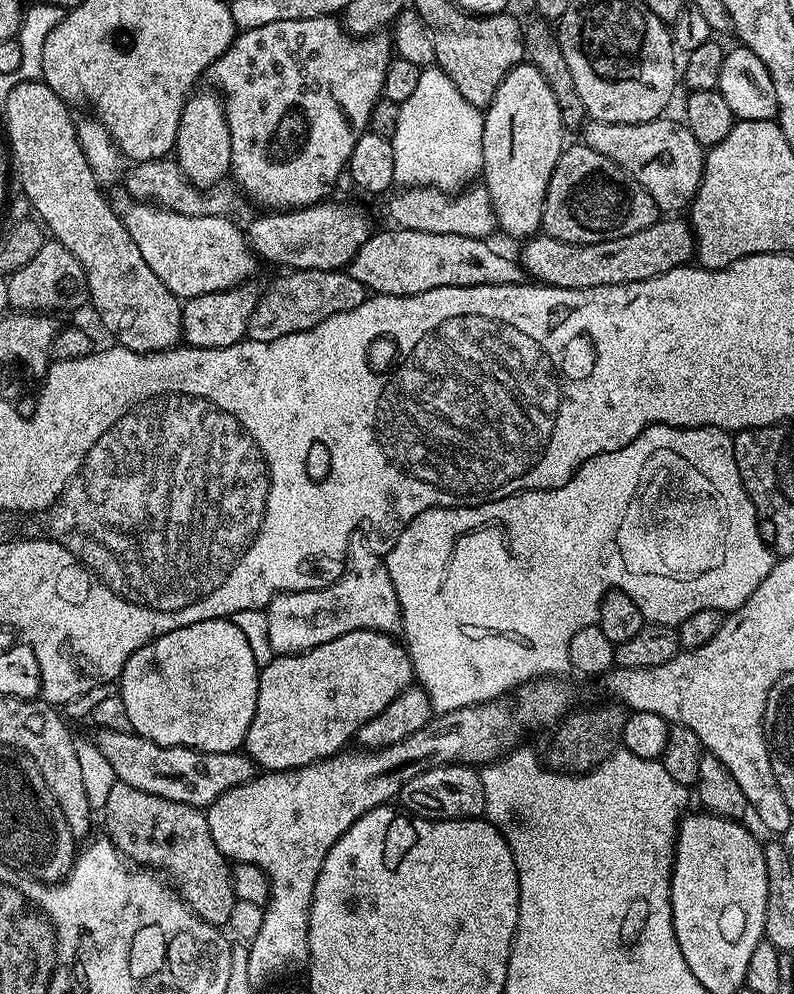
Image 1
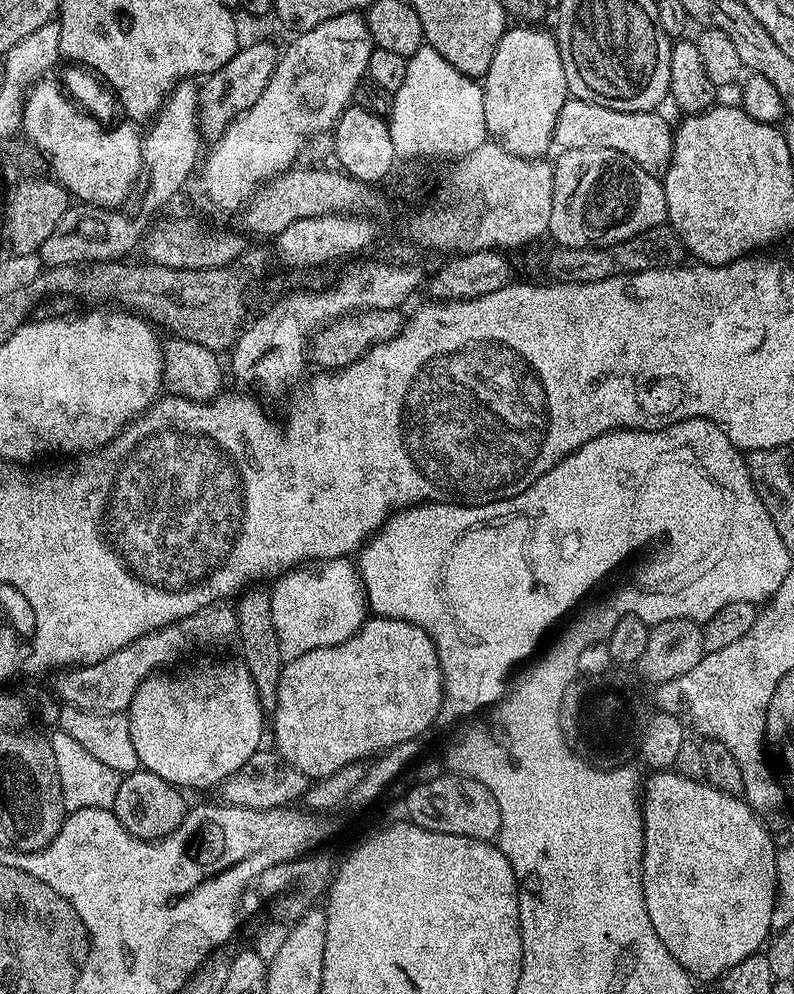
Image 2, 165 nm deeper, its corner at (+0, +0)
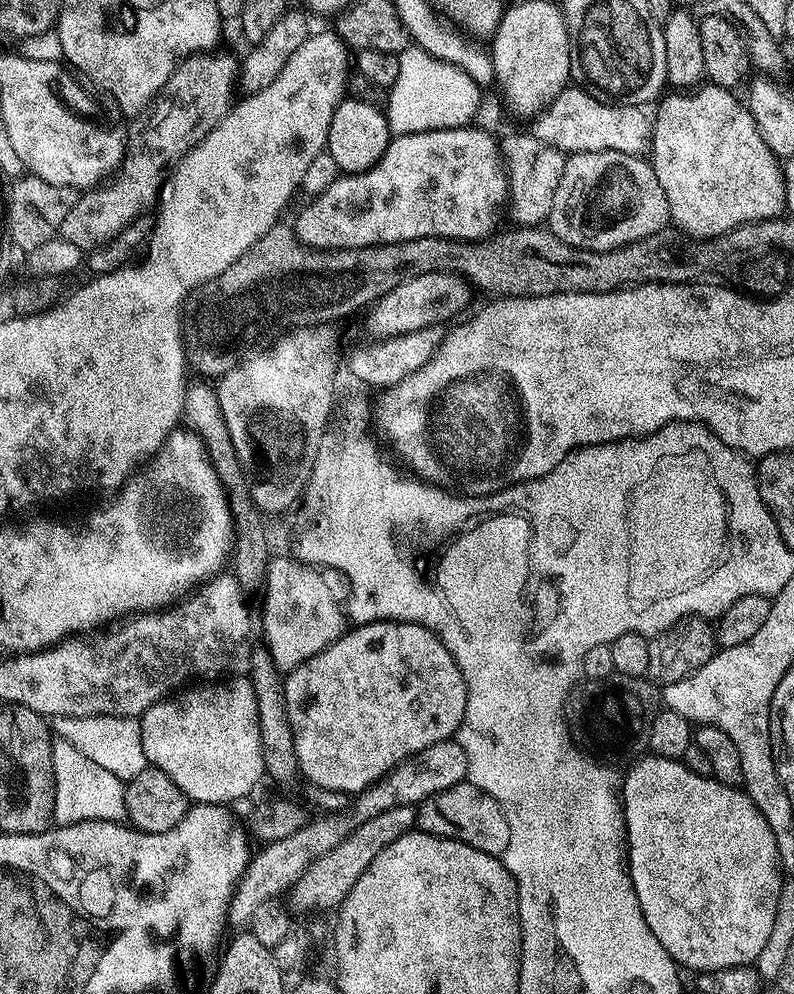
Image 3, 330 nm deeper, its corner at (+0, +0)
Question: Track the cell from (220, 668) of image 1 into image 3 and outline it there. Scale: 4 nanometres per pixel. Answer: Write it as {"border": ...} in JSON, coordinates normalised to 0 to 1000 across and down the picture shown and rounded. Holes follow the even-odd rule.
{"border":[[[316,683],[287,684],[283,688],[280,686],[257,686],[253,692],[238,691],[236,694],[223,695],[212,701],[210,704],[200,704],[189,714],[184,714],[180,720],[175,721],[178,732],[179,753],[183,756],[185,768],[193,773],[204,775],[219,783],[219,791],[237,800],[238,806],[249,809],[280,809],[292,811],[296,805],[302,805],[306,801],[312,801],[322,793],[322,788],[334,784],[332,764],[330,763],[330,751],[327,749],[327,735],[325,734],[325,706],[320,702],[320,690]]]}

